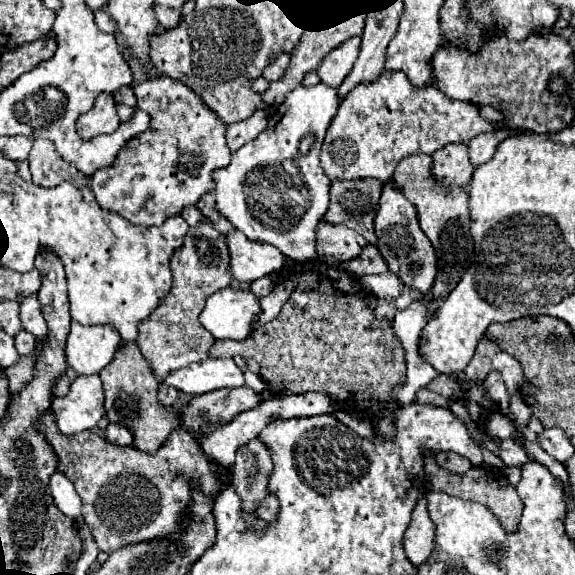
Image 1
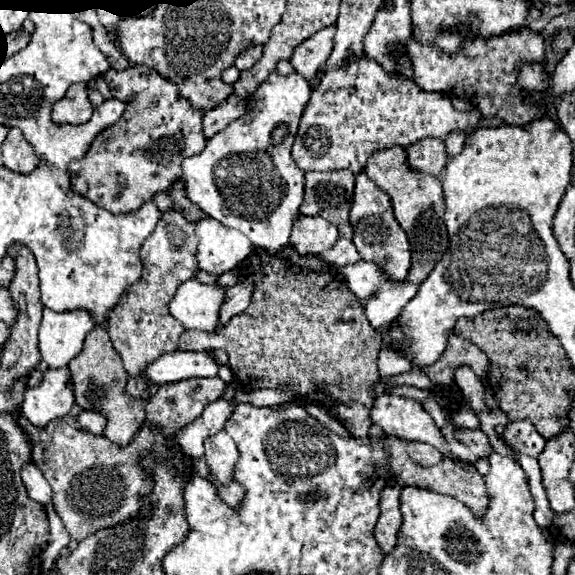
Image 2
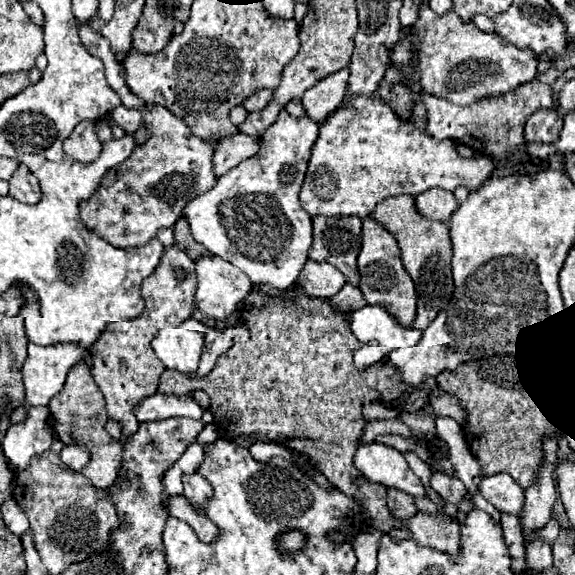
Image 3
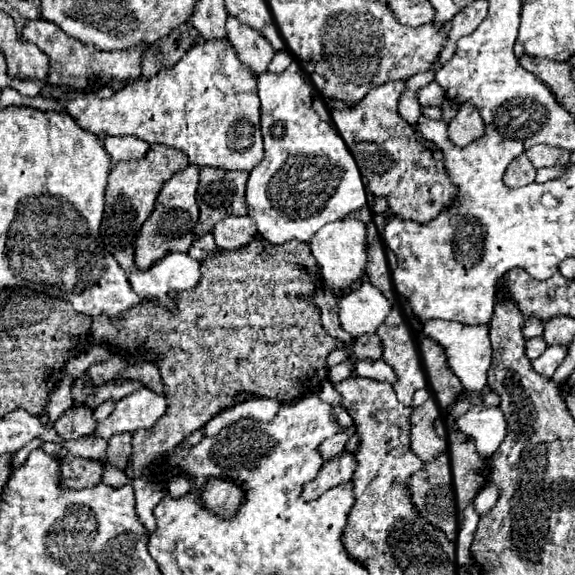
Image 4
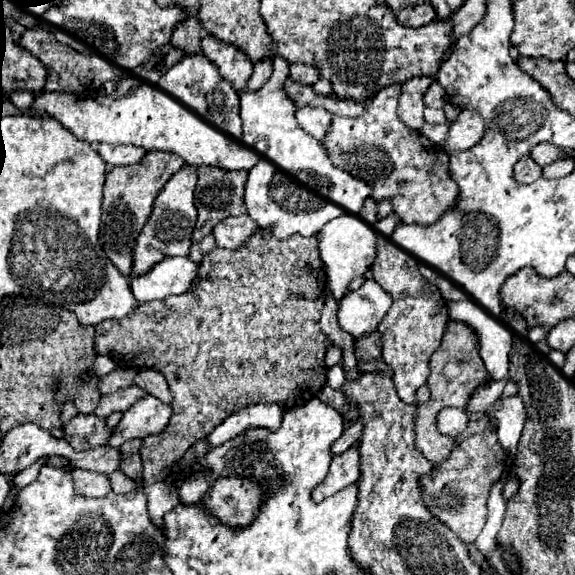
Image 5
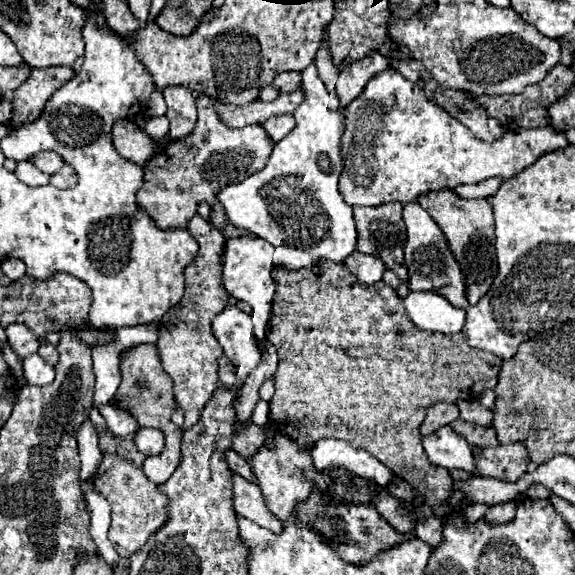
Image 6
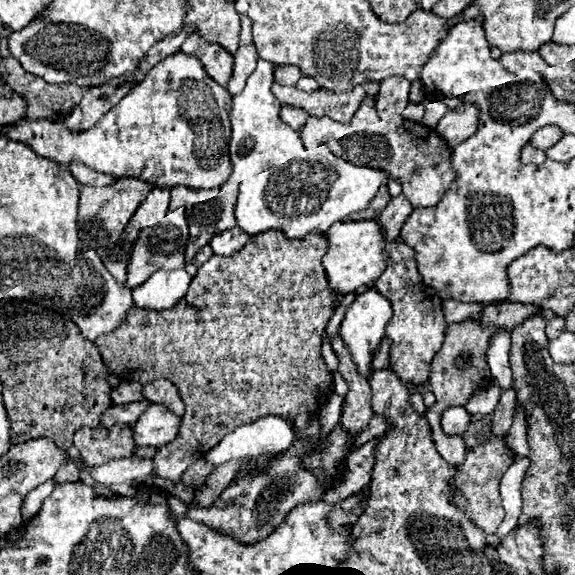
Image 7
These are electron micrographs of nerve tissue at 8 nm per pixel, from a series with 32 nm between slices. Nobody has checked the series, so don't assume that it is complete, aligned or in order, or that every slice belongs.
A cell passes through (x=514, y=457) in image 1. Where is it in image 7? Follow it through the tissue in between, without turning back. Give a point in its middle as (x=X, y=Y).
(x=98, y=446)

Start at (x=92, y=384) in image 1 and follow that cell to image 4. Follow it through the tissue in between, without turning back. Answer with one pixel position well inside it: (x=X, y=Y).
(x=485, y=424)

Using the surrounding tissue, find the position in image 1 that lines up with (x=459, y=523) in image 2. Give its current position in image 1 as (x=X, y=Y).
(x=490, y=530)

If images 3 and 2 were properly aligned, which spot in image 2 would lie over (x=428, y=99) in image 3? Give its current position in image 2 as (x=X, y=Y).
(x=417, y=50)

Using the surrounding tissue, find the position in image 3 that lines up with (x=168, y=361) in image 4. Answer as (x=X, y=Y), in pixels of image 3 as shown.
(x=359, y=412)

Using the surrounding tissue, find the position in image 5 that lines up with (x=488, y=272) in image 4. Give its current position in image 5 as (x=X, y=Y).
(x=496, y=274)

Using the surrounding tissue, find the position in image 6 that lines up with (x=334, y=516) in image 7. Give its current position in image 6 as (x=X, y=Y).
(x=272, y=544)

